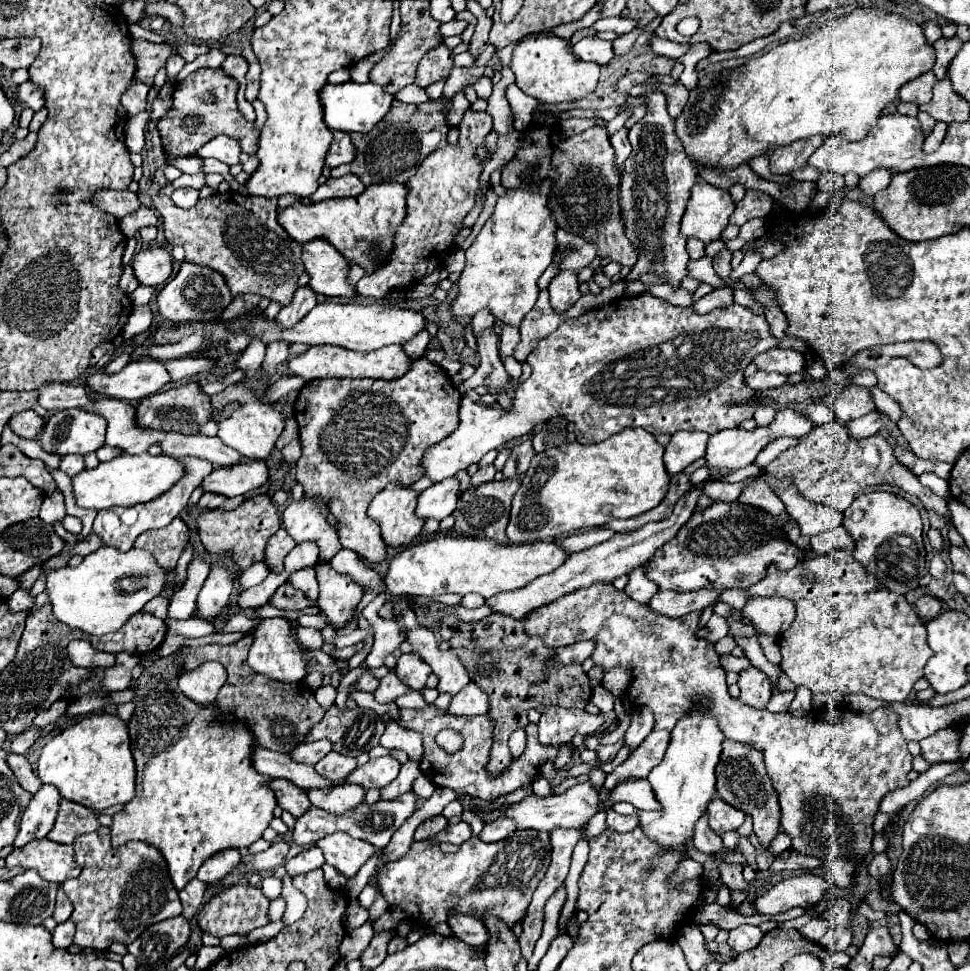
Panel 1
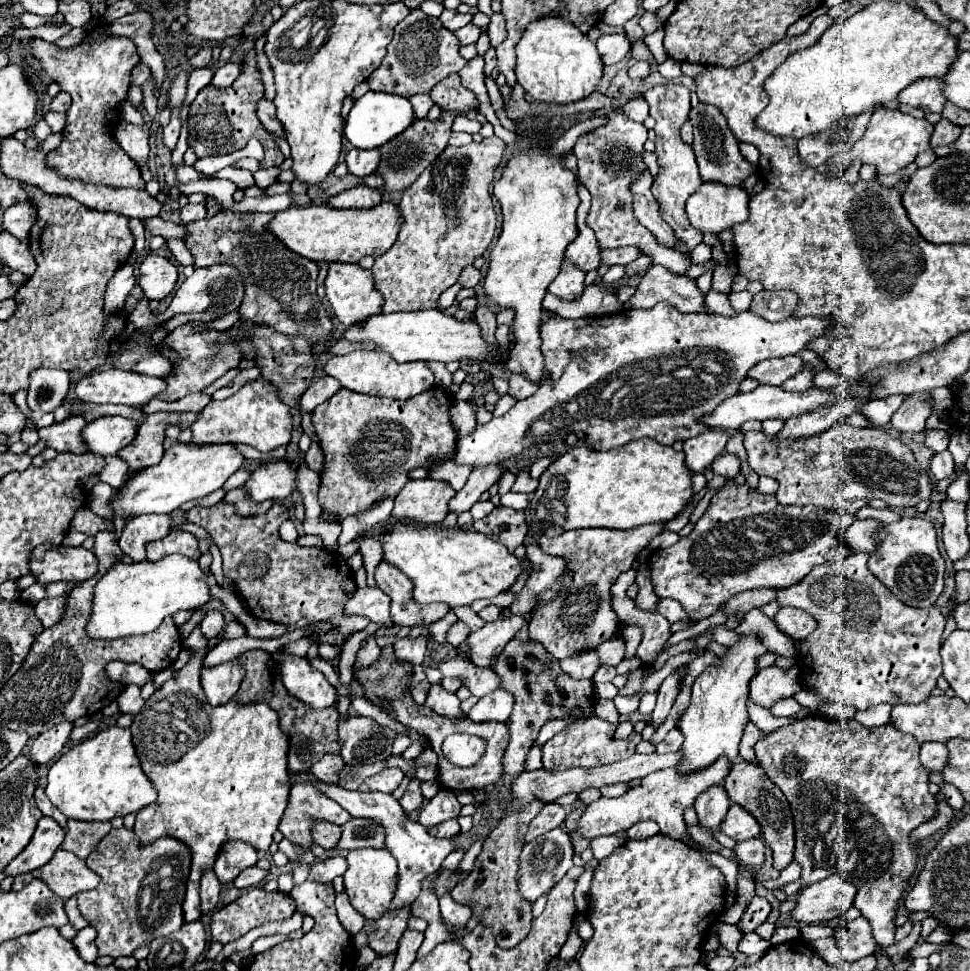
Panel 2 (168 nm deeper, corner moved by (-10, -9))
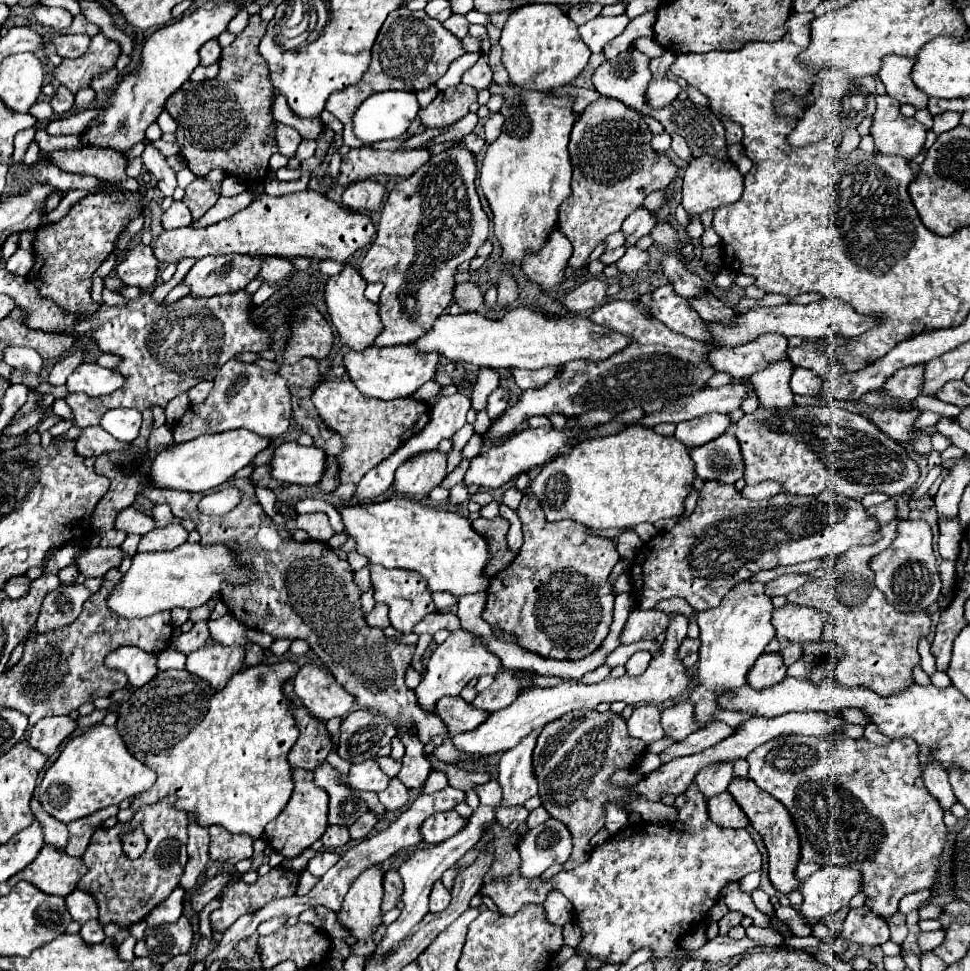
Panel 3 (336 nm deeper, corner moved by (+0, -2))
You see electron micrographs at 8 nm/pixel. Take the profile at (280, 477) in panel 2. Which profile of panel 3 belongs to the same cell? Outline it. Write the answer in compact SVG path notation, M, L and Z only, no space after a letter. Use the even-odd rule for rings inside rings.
M283 443L275 449L275 457L271 461L271 475L283 483L297 483L297 485L317 485L325 475L325 457L327 453L315 445L303 447L299 443Z

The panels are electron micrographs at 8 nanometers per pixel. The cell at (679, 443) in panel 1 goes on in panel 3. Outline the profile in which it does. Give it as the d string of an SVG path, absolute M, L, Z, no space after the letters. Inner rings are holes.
M703 415L691 421L683 421L677 425L675 437L685 443L689 449L699 447L703 443L713 441L715 437L723 435L729 427L729 415Z

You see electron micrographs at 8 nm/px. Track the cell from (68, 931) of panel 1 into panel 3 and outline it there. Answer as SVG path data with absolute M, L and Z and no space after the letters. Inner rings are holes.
M97 919L87 921L87 923L81 927L81 933L79 933L79 935L81 935L81 937L83 937L83 941L85 941L85 943L89 943L89 945L101 943L101 941L105 939L103 927L101 927L101 923L99 923Z

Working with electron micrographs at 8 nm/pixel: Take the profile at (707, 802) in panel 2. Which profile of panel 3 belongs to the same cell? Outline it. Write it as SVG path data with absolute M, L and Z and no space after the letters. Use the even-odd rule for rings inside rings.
M713 763L711 767L703 767L699 775L695 777L699 791L709 799L717 793L727 791L727 785L733 779L733 763Z

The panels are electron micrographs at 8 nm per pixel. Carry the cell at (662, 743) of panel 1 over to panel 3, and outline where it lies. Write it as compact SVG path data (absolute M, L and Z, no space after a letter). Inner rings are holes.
M687 701L677 703L677 705L661 711L660 722L663 729L665 729L665 735L673 739L673 741L685 739L695 729L701 729L701 727L695 727L693 711L691 711L691 705Z

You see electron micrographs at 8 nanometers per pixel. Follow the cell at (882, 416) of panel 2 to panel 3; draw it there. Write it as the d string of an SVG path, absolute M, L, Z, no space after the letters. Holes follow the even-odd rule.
M913 365L897 371L887 383L885 393L891 397L901 397L913 401L923 393L923 365Z

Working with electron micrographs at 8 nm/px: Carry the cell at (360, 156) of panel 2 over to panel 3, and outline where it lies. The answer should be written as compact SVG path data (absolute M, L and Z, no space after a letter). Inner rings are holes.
M371 147L351 149L339 169L337 185L347 187L349 183L363 181L375 175L393 175L393 177L411 177L423 163L431 159L427 149L411 151L375 151Z

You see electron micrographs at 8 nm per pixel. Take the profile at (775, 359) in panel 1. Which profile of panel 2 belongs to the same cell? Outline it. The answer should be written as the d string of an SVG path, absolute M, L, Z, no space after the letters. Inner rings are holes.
M799 356L771 358L771 360L763 360L757 366L753 366L749 372L749 378L759 380L761 384L781 386L787 378L791 378L793 374L799 374L801 370L805 370L805 364Z

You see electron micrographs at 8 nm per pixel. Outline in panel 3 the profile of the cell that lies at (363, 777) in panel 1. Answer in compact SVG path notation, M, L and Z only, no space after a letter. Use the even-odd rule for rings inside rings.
M375 759L359 763L359 765L351 765L349 775L347 775L347 783L349 787L357 789L357 791L383 791L389 783L389 777L379 769L379 765L375 763Z

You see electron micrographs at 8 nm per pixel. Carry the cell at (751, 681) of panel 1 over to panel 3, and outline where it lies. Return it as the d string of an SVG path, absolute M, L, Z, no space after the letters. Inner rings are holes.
M763 653L747 673L747 683L753 689L771 687L785 677L785 671L787 667L779 653Z

